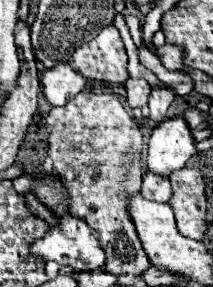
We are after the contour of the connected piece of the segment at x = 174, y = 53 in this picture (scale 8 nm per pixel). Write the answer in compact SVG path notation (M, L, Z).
M160 46L156 48L156 54L160 58L160 62L168 68L168 70L184 70L184 62L182 62L182 50L178 46Z

